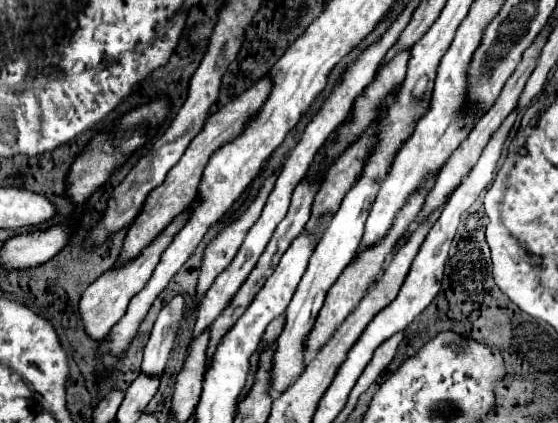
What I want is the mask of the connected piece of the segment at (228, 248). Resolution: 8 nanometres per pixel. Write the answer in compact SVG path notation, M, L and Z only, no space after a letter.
M278 171L274 175L270 175L260 191L258 191L258 197L250 203L250 207L244 211L242 217L238 217L236 221L228 223L222 233L208 245L206 253L204 253L204 261L202 261L202 273L200 273L200 279L198 279L198 293L202 295L206 291L206 285L212 285L214 279L232 263L232 259L236 257L248 229L258 221L260 213L262 213L262 207L266 203L266 197L268 193L272 191L274 187L274 181L278 177Z

